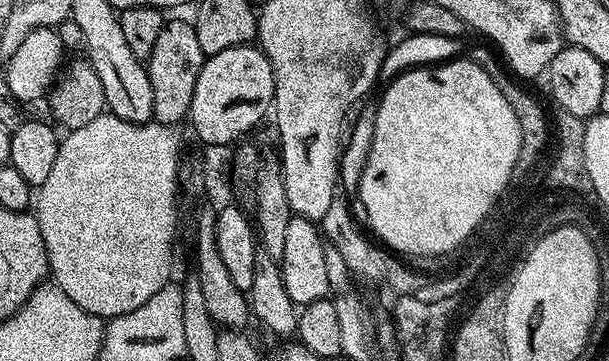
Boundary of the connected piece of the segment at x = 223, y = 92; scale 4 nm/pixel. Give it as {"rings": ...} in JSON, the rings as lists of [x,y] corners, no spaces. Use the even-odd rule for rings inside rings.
{"rings":[[[245,45],[243,47],[231,47],[230,49],[222,49],[218,53],[207,56],[204,64],[202,65],[202,73],[198,73],[198,85],[194,85],[194,101],[192,102],[192,110],[190,112],[190,124],[196,130],[196,135],[201,139],[201,144],[210,146],[229,146],[237,141],[243,140],[243,135],[247,133],[251,127],[256,127],[264,119],[264,114],[269,114],[270,108],[273,106],[276,97],[276,86],[274,85],[274,69],[270,65],[270,61],[264,56],[263,51],[256,45]]]}

